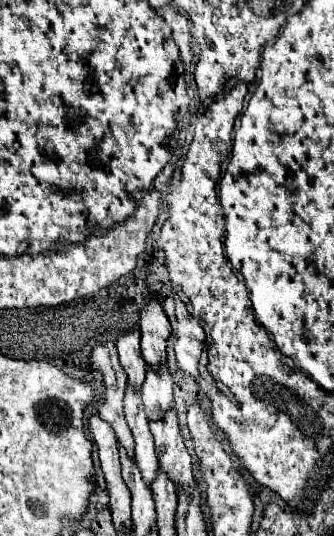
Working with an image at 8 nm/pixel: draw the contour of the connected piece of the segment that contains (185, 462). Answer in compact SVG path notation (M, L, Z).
M171 408L161 422L151 422L151 432L155 436L155 452L159 456L161 468L177 486L193 486L193 460L185 448L183 434L177 424L177 412Z

